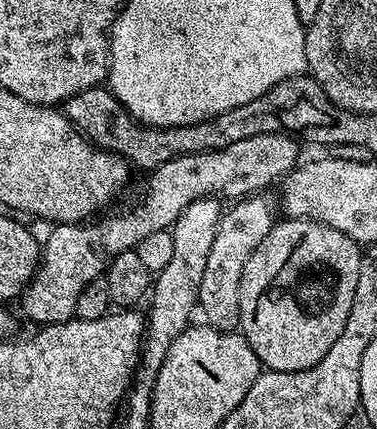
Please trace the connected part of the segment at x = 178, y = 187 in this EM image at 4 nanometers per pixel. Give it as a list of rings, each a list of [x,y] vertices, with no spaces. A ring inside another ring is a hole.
[[[281,132],[250,136],[250,140],[238,140],[238,144],[230,144],[230,148],[222,148],[214,152],[178,156],[147,175],[148,183],[144,186],[144,195],[137,202],[132,202],[121,210],[113,209],[85,223],[75,222],[69,226],[53,225],[49,229],[52,231],[49,232],[48,239],[46,237],[43,239],[40,266],[36,269],[36,275],[18,299],[21,310],[19,313],[21,315],[24,313],[30,321],[40,326],[68,322],[75,315],[80,293],[105,273],[108,263],[114,256],[127,250],[135,250],[138,243],[146,240],[146,236],[150,236],[150,232],[169,229],[176,223],[178,216],[182,216],[182,212],[186,212],[186,208],[194,204],[194,200],[213,196],[219,196],[224,200],[239,200],[259,195],[267,191],[264,190],[267,186],[275,187],[277,183],[287,178],[301,161],[299,145],[301,146],[301,143],[291,133]]]

